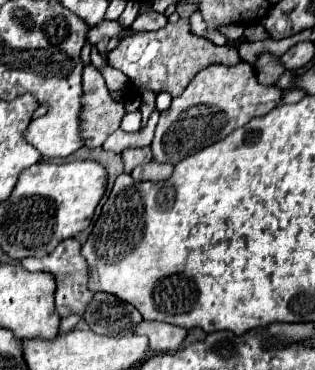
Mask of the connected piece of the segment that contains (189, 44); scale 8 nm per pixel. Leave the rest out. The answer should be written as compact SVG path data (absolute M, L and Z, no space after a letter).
M180 19L178 23L168 23L160 31L132 33L128 37L122 37L106 59L108 65L120 69L136 89L148 87L154 93L168 91L174 97L180 95L188 87L188 83L196 77L196 73L202 71L204 67L212 63L224 63L224 65L240 63L238 51L232 45L218 47L208 39L192 35L188 19Z

